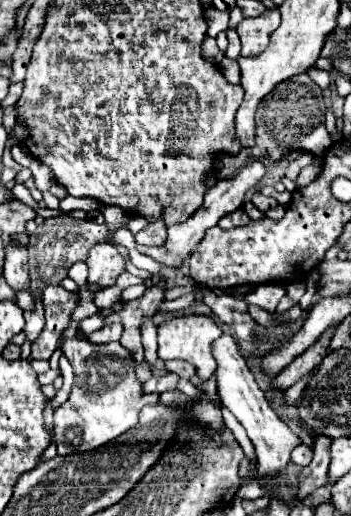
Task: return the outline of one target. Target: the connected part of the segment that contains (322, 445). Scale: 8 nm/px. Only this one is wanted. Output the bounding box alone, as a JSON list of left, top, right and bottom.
[297,434,331,498]

